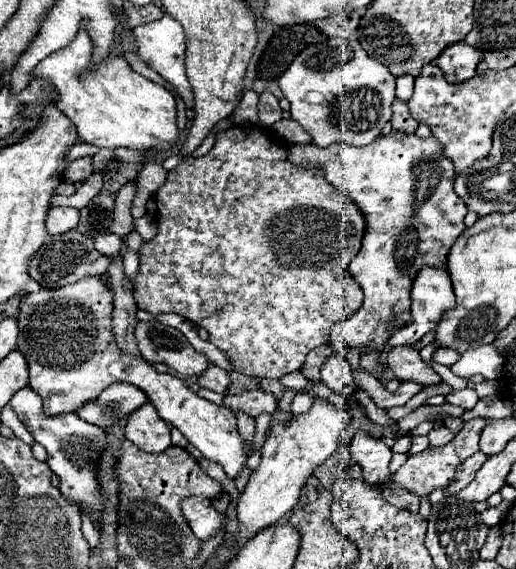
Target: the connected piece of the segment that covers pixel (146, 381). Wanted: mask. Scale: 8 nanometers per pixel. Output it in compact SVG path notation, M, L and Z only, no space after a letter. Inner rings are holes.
M87 276L85 280L79 280L77 284L69 284L65 288L49 290L41 288L39 292L27 294L21 300L19 306L19 338L17 338L17 350L25 356L29 364L29 380L31 388L43 398L45 412L47 414L61 414L61 412L75 412L83 402L93 400L97 394L101 394L107 386L115 382L127 382L143 390L149 398L149 402L157 408L159 416L165 422L171 422L171 426L179 428L181 434L201 450L201 454L213 462L219 462L227 478L235 478L243 464L247 462L245 456L245 442L237 432L237 420L231 410L225 406L217 406L209 400L199 398L191 388L187 388L179 378L171 374L157 372L149 362L145 362L141 356L131 356L117 348L115 334L113 334L113 290L103 280L97 280L97 276Z

